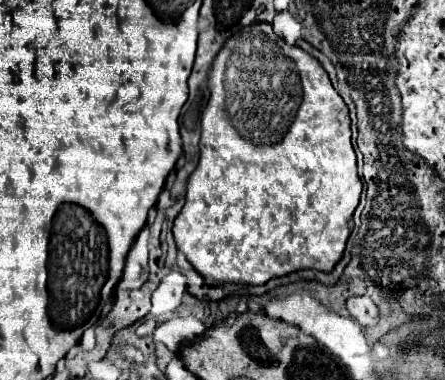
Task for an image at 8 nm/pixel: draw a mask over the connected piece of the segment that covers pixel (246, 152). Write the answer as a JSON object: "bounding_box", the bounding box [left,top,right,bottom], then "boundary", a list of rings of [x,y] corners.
{"bounding_box":[173,23,361,285],"boundary":[[[253,23],[251,27],[243,27],[239,35],[233,35],[231,39],[227,39],[223,49],[215,57],[215,63],[211,65],[211,75],[207,77],[207,85],[209,85],[211,97],[201,113],[201,129],[203,129],[201,131],[201,157],[199,157],[199,165],[187,179],[185,205],[173,225],[173,237],[179,251],[185,253],[189,263],[207,279],[205,281],[207,285],[221,285],[221,283],[263,285],[271,277],[283,277],[297,269],[331,271],[345,251],[345,243],[349,237],[347,221],[353,215],[355,207],[359,205],[361,179],[357,175],[355,151],[351,147],[349,109],[345,101],[341,99],[341,95],[333,89],[327,71],[321,67],[321,63],[313,55],[309,55],[297,45],[287,45],[287,41],[279,39],[279,35],[273,33],[273,27],[269,23]]]}

